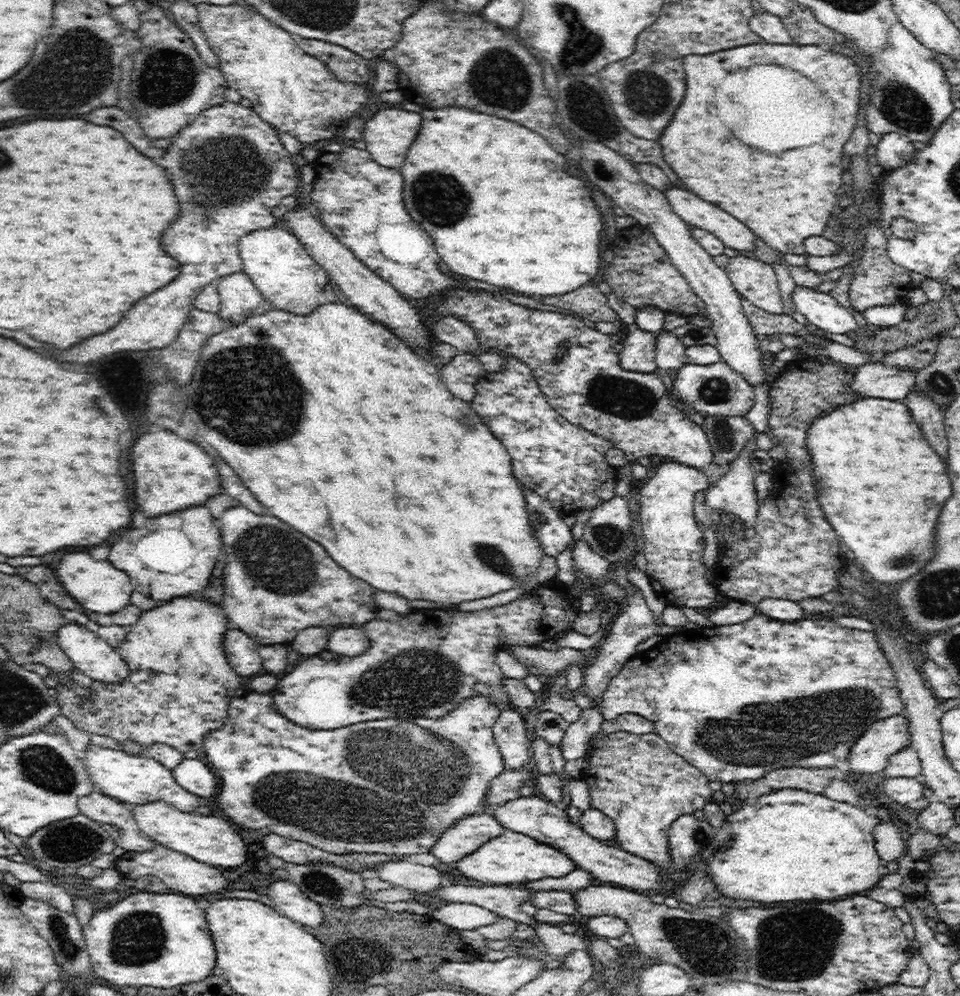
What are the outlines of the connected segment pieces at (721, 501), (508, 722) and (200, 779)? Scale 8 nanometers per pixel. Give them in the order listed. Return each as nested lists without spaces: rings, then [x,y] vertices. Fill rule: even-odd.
[[[750,439],[731,464],[730,470],[705,491],[704,503],[709,511],[731,512],[749,528],[755,526],[759,509],[756,474],[750,465],[750,457],[755,450],[757,443],[752,443]]]
[[[512,705],[501,707],[500,714],[493,726],[493,737],[500,749],[506,771],[522,769],[530,758],[525,719],[521,711]]]
[[[202,758],[184,759],[176,768],[171,769],[176,782],[184,790],[196,794],[196,796],[210,796],[218,782],[214,778],[214,772]]]

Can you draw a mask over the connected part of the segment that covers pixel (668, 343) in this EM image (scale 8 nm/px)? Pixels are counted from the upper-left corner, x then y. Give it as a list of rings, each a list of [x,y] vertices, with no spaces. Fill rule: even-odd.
[[[674,331],[659,332],[656,336],[655,363],[662,370],[678,370],[686,364],[687,346]]]

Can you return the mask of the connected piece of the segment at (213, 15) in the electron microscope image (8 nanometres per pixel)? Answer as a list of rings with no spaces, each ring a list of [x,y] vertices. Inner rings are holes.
[[[203,3],[197,6],[197,13],[198,27],[202,29],[215,58],[219,60],[219,69],[223,72],[228,88],[237,90],[242,97],[248,98],[251,109],[278,132],[283,130],[303,144],[324,139],[335,140],[334,133],[339,125],[344,126],[349,119],[356,117],[358,110],[362,110],[366,104],[378,101],[377,94],[368,93],[370,85],[336,79],[322,61],[296,46],[297,37],[274,26],[250,6]]]

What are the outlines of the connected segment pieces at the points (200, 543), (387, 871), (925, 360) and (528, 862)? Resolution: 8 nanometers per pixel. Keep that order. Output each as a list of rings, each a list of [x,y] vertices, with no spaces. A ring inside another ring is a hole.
[[[194,506],[184,512],[172,512],[158,518],[158,530],[150,518],[144,528],[130,530],[116,546],[112,546],[108,560],[124,570],[134,590],[152,600],[170,600],[174,596],[188,596],[196,590],[204,590],[210,584],[210,576],[222,548],[220,530],[214,526],[206,506]]]
[[[394,859],[383,862],[373,871],[384,882],[392,886],[404,887],[422,897],[427,892],[433,892],[445,882],[443,872],[432,866],[414,864],[404,859]]]
[[[939,338],[924,339],[912,347],[893,350],[886,354],[886,356],[880,360],[880,363],[902,369],[914,369],[914,371],[918,372],[918,370],[928,366],[933,361],[938,339]]]
[[[503,830],[500,836],[480,845],[476,852],[464,856],[456,863],[463,876],[486,885],[508,885],[548,877],[560,878],[577,868],[576,864],[570,862],[570,857],[560,849],[510,830]]]

